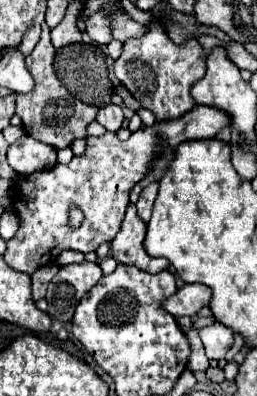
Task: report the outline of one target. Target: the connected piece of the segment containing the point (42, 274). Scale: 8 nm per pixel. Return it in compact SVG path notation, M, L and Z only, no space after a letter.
M47 264L47 266L43 266L41 270L37 270L37 272L31 276L31 280L33 280L33 284L31 284L31 298L33 298L33 302L37 302L37 300L41 300L41 298L45 296L47 284L49 284L51 278L57 274L57 270L59 270L57 264Z

